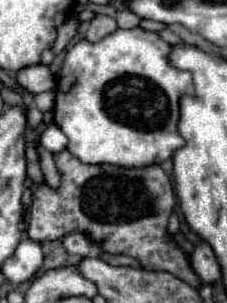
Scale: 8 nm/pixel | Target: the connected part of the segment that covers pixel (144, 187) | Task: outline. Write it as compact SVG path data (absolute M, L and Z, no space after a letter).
M67 149L53 155L57 171L61 173L61 185L57 189L51 189L49 185L39 185L31 211L29 211L29 229L27 235L35 241L55 241L61 239L69 231L81 231L89 233L95 243L107 253L125 253L129 257L139 259L147 269L153 271L169 271L175 277L183 279L185 283L193 287L201 287L199 277L191 269L187 257L181 253L181 249L175 245L175 241L167 233L167 221L175 207L175 193L171 187L171 179L159 165L141 167L141 169L127 169L127 167L115 167L115 165L85 165L79 159L75 159Z

